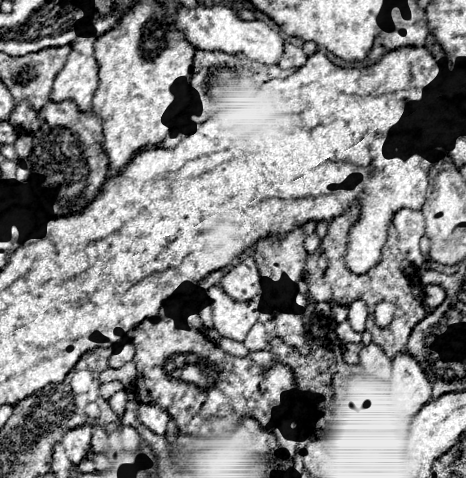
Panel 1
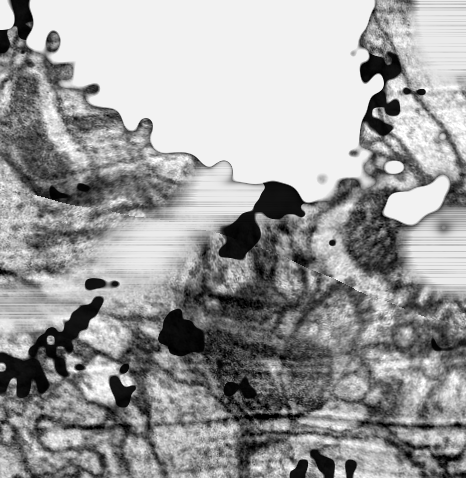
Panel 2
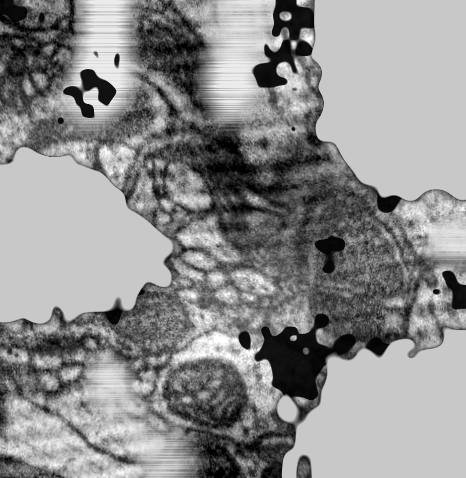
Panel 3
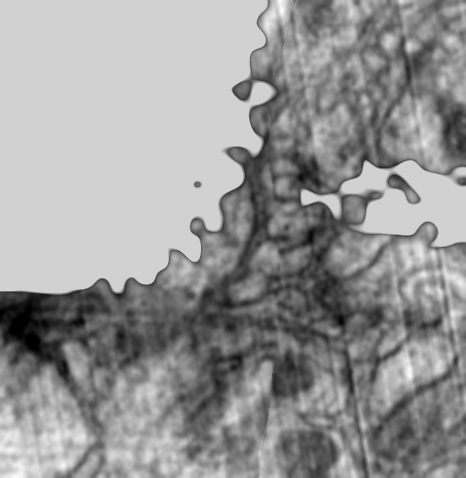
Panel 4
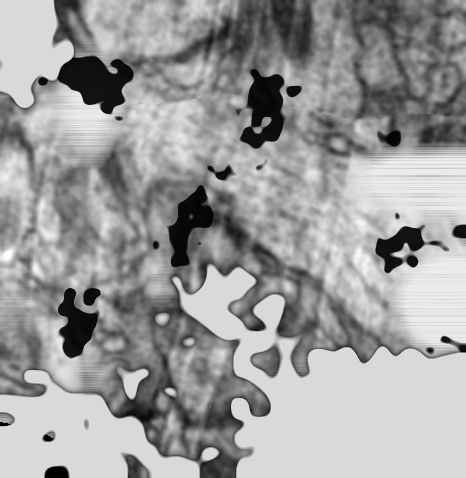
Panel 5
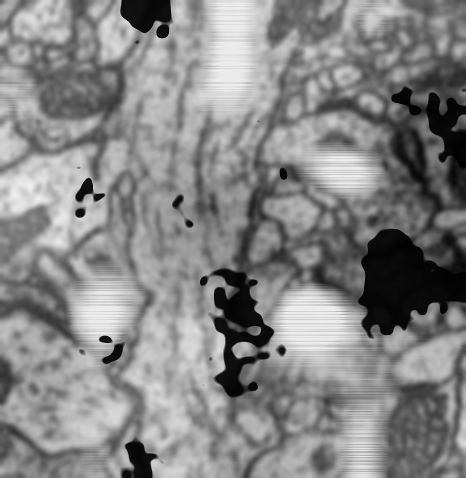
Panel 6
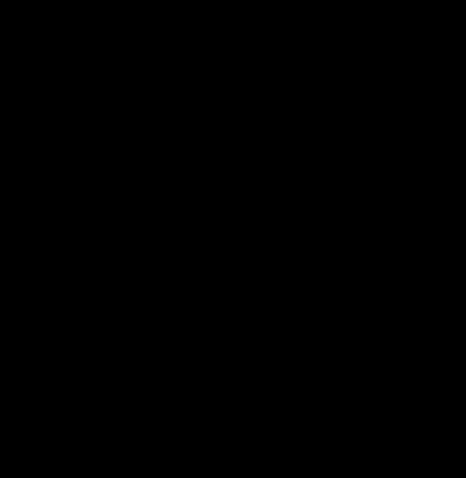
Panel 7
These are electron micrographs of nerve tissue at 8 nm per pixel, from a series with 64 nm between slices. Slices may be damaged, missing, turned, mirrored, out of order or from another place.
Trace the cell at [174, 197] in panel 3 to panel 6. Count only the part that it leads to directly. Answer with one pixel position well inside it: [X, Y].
[294, 110]

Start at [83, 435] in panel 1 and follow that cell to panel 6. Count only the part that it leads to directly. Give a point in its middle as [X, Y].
[372, 22]

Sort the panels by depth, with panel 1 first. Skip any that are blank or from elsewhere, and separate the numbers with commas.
1, 6, 5, 4, 2, 3

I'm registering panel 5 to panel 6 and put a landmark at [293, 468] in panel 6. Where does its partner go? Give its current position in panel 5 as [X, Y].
[2, 191]

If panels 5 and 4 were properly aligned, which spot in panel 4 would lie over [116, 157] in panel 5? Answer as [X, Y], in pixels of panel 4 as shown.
[202, 406]

